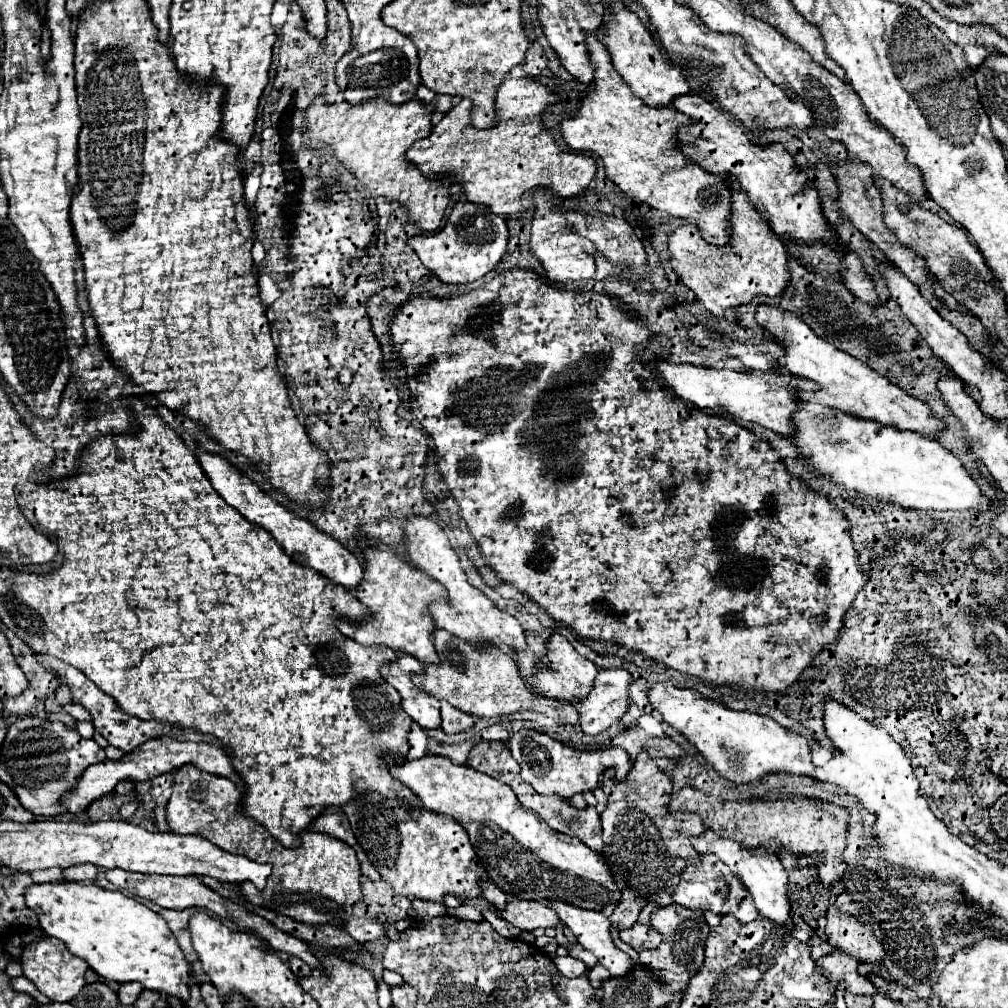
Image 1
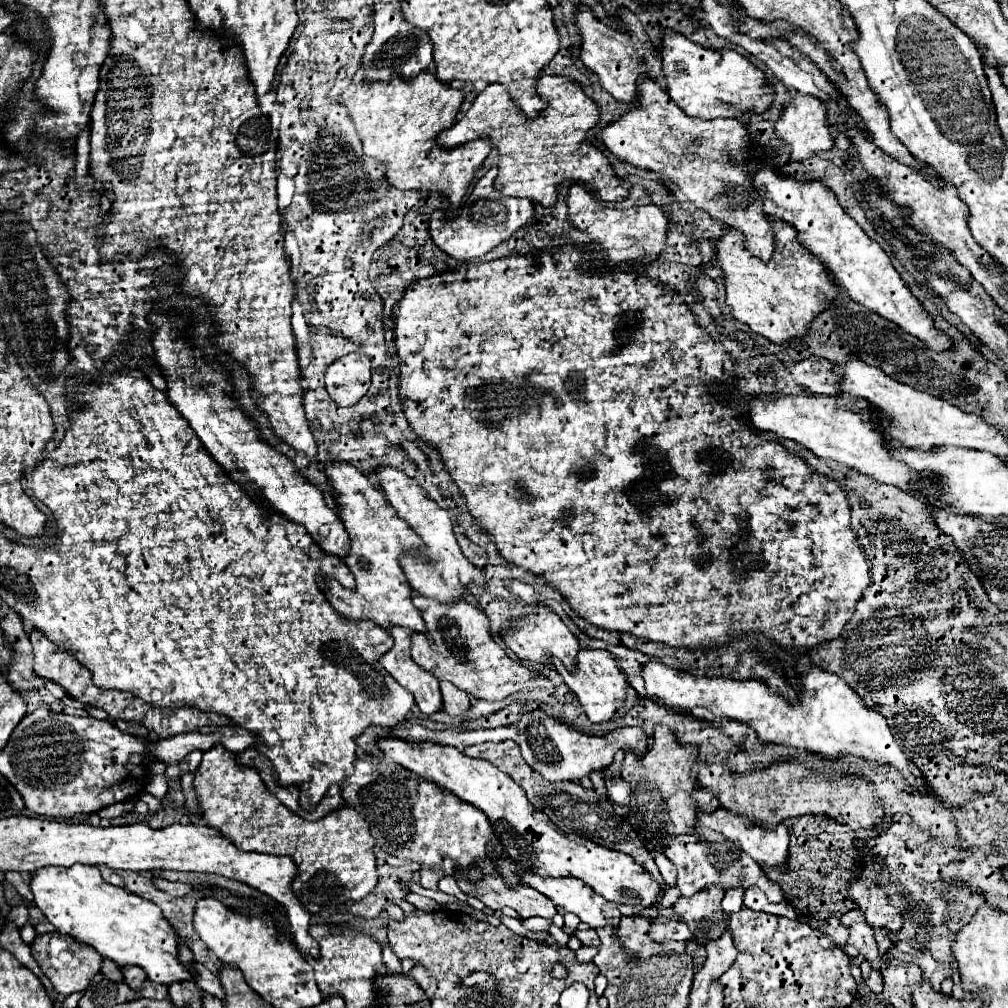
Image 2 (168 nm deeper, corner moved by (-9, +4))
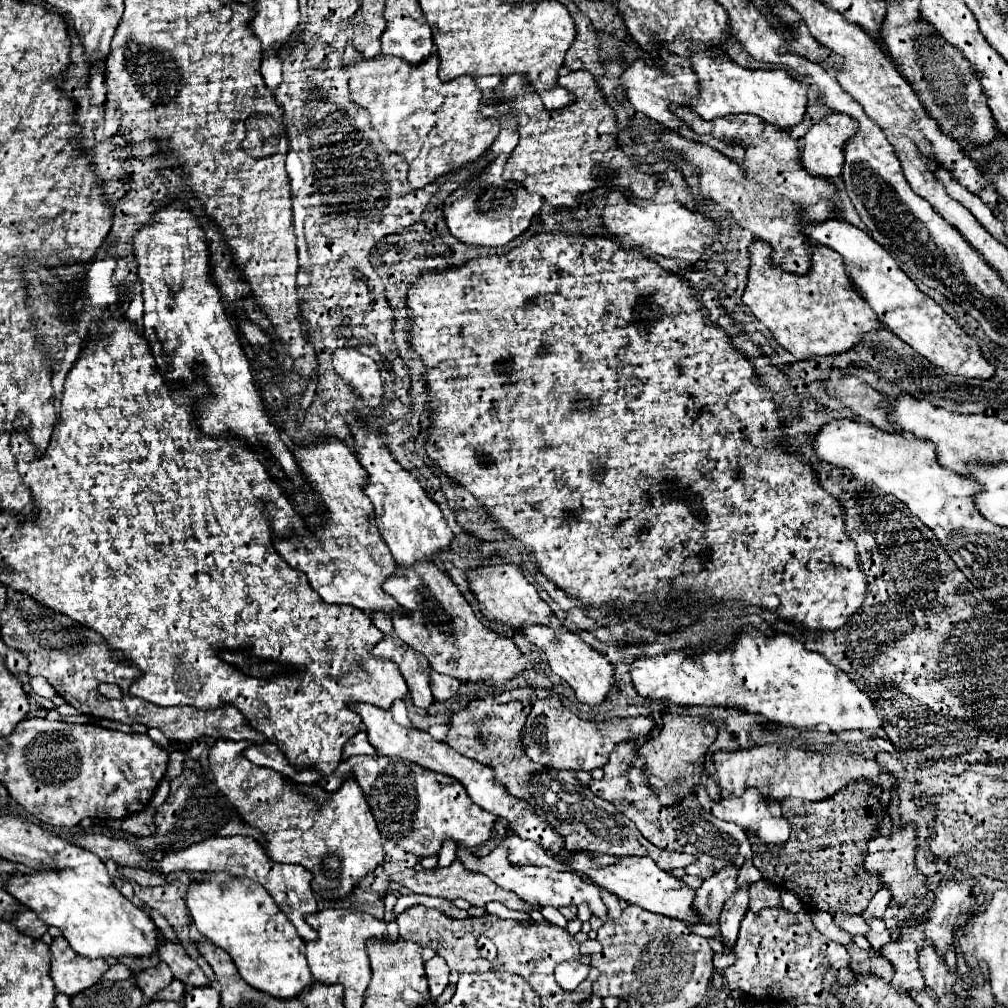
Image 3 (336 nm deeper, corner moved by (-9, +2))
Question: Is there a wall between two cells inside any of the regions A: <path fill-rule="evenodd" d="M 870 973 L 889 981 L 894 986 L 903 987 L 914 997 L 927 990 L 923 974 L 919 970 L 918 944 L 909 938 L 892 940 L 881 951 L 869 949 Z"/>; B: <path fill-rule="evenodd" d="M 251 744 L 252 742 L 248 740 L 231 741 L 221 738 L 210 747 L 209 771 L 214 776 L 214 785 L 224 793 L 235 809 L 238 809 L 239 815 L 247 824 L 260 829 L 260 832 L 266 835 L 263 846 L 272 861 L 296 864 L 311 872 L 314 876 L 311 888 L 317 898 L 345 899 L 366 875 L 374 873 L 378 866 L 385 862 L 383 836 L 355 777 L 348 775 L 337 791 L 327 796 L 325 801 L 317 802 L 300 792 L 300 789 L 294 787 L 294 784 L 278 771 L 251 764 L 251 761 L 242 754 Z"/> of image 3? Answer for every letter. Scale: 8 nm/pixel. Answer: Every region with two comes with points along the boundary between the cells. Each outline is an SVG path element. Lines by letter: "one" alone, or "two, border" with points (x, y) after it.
A: two, border (881, 951), (893, 967), (891, 981)
B: one

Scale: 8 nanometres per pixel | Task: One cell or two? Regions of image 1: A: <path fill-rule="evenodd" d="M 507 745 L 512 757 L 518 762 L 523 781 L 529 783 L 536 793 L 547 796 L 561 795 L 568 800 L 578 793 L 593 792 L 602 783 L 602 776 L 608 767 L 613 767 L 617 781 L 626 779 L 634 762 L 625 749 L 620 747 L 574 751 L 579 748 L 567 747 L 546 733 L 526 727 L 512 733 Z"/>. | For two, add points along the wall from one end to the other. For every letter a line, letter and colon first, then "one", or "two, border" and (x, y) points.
A: one

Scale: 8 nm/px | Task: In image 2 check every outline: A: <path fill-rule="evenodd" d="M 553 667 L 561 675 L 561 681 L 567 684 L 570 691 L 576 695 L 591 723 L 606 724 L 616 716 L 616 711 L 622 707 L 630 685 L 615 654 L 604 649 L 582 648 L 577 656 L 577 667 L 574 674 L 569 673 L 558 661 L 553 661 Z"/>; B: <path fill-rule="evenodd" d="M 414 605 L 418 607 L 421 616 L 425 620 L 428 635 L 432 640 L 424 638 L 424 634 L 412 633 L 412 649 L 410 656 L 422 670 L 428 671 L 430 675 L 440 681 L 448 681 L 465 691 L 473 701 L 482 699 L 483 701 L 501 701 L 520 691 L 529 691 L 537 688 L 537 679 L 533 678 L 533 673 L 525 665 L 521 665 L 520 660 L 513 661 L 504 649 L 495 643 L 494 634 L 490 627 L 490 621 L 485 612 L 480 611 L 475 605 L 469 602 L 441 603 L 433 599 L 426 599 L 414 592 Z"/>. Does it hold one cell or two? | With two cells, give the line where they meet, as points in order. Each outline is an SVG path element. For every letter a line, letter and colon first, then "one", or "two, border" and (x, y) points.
A: one
B: one

